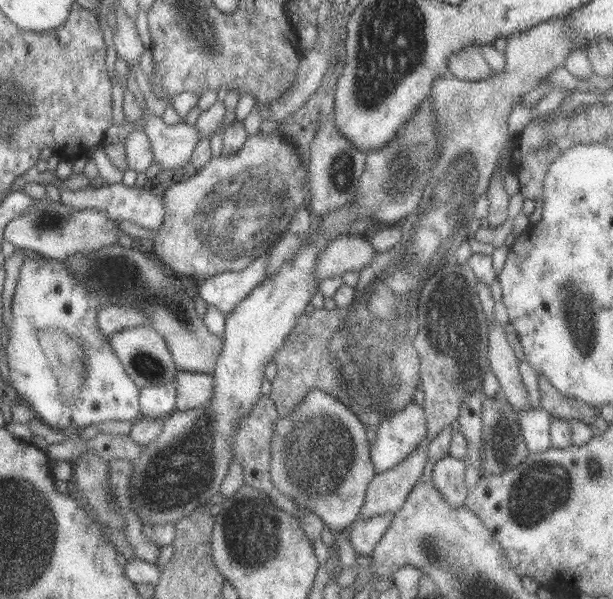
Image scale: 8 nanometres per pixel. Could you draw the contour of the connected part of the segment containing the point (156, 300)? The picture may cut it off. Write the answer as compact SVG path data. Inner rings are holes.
M109 245L92 253L69 255L62 265L101 306L125 305L141 309L141 313L147 317L146 326L161 337L179 372L213 373L221 341L207 331L202 320L194 313L192 294L182 293L177 278L166 272L149 254Z

